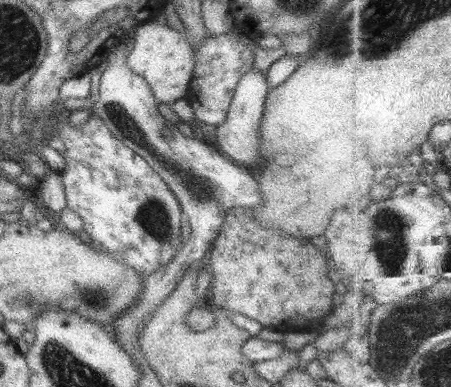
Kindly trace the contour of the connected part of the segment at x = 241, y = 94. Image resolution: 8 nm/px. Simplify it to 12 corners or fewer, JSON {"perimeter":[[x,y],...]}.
{"perimeter":[[264,73],[234,88],[212,143],[236,165],[259,162]]}

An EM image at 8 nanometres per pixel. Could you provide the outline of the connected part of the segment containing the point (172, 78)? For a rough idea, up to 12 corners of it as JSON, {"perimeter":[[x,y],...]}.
{"perimeter":[[143,21],[126,63],[156,100],[185,96],[196,64],[184,33]]}

